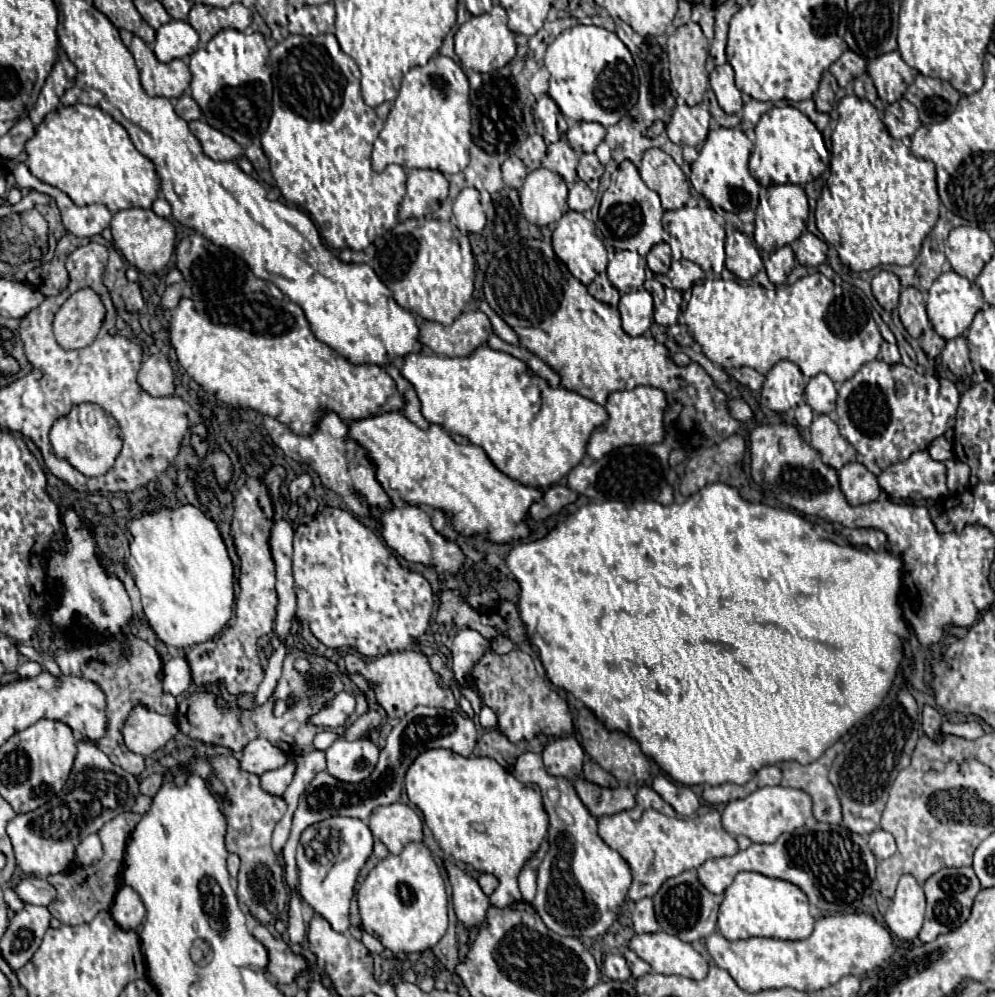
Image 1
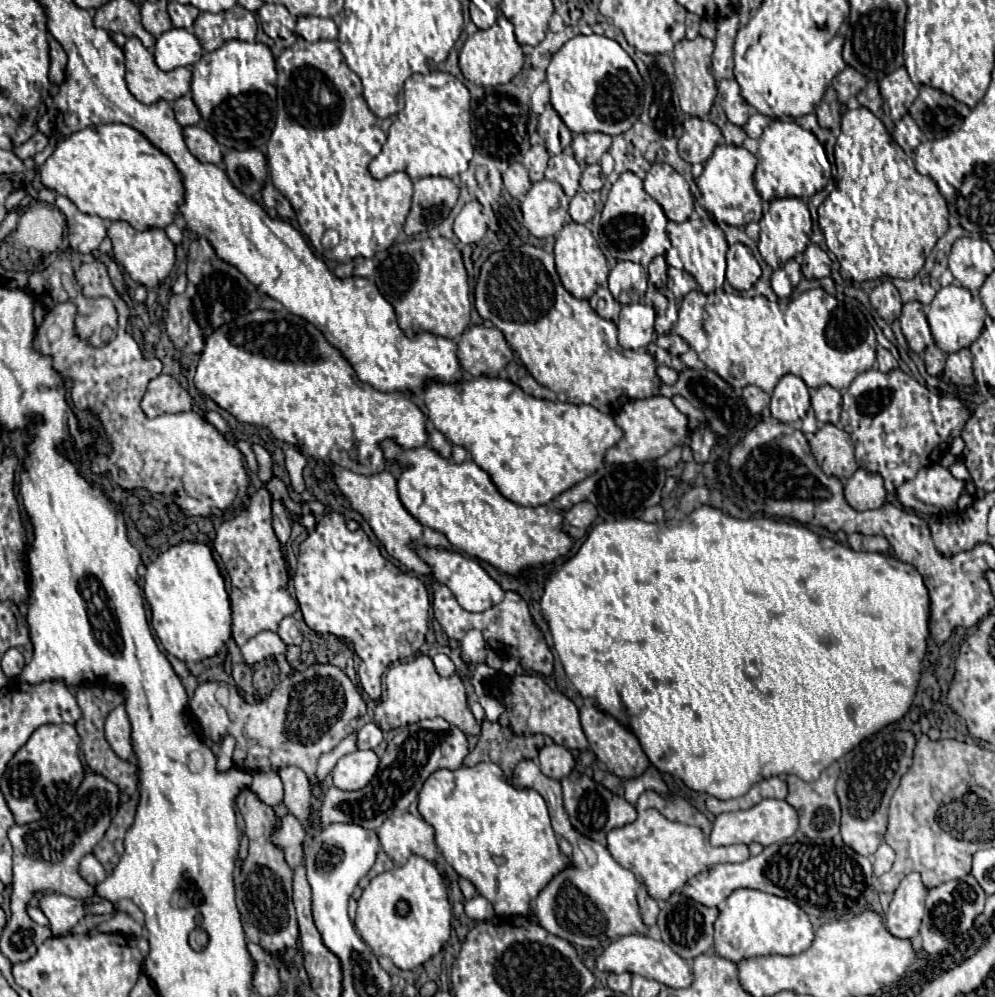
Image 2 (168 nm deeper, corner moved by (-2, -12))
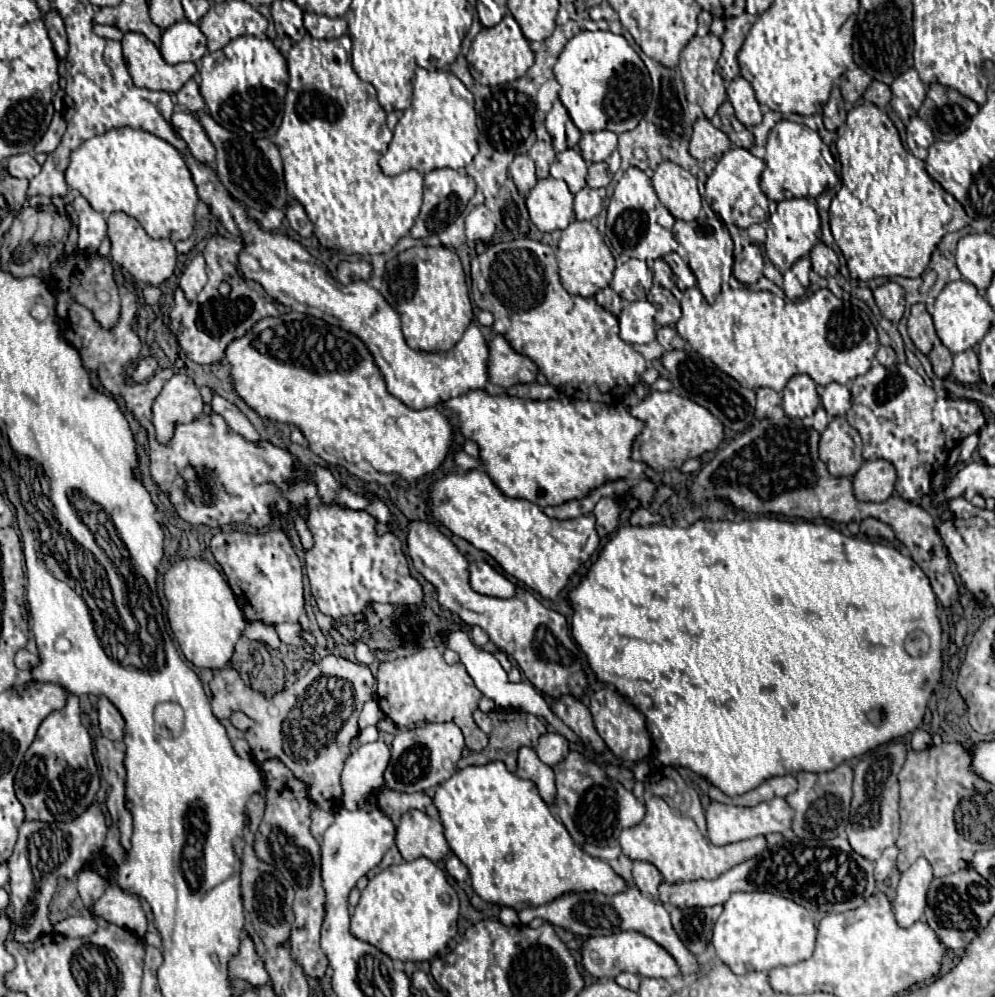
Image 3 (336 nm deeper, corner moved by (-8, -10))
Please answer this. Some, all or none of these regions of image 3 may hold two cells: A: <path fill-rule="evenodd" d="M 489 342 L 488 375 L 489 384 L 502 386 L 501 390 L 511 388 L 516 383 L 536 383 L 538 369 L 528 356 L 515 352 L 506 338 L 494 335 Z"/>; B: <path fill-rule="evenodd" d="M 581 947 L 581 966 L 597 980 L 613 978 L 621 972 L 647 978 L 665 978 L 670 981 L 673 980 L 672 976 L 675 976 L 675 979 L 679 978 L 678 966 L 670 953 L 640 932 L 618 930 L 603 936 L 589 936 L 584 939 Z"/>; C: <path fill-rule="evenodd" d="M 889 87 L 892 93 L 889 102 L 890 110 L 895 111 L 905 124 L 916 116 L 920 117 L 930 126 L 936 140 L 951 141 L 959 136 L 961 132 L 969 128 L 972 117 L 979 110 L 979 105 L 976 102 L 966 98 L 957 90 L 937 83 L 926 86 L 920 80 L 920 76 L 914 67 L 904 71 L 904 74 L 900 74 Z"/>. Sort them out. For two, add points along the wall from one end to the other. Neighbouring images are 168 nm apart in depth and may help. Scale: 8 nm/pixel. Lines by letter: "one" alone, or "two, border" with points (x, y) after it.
A: one
B: one
C: two, border (927, 86), (925, 97), (917, 110), (917, 115)

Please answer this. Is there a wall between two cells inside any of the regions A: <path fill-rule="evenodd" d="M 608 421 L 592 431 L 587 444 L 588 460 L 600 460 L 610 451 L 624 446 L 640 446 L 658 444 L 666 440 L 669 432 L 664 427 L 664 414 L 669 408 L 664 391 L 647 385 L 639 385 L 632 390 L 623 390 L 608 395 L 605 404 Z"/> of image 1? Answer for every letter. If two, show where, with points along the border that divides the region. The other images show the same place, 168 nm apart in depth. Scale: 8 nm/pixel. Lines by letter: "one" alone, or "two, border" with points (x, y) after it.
A: one

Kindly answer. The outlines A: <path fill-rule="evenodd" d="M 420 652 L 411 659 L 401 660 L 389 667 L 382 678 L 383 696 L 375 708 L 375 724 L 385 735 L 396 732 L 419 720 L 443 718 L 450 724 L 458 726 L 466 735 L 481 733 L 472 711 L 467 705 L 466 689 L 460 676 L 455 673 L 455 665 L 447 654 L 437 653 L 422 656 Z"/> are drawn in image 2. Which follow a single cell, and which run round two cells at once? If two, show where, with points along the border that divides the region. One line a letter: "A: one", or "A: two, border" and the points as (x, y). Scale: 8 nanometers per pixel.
A: two, border (432, 654), (430, 659), (435, 671), (440, 676), (449, 677), (455, 673)

